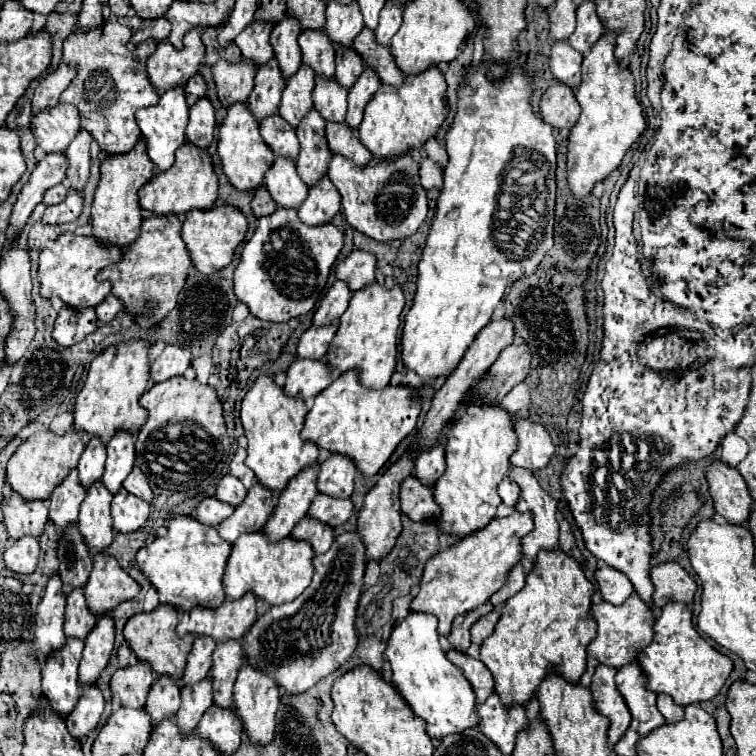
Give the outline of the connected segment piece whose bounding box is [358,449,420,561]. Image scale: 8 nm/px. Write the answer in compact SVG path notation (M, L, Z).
M408 449L396 463L392 463L384 471L384 475L378 479L374 489L364 499L364 507L360 509L360 515L358 515L358 533L362 535L362 539L366 543L366 557L368 557L368 561L372 561L372 559L380 561L384 555L390 553L390 549L396 543L396 537L400 533L400 499L398 499L398 489L400 489L402 479L414 471L414 461L416 461L418 455L420 455L418 449Z

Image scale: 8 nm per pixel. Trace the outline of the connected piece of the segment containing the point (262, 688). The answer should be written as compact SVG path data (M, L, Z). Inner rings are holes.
M244 661L240 673L238 673L238 681L234 685L234 709L238 713L238 717L244 723L244 731L248 733L248 739L252 743L258 745L266 745L272 741L274 737L274 715L276 709L280 705L280 689L278 685L274 685L272 677L266 677L266 673L258 673L254 669L254 665L250 665L248 661Z

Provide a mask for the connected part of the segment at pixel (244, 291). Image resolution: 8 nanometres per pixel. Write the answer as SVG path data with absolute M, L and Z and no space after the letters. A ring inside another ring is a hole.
M276 209L274 215L258 219L252 239L244 243L240 263L234 271L234 293L242 303L248 305L252 315L256 315L264 321L280 323L280 321L288 321L292 317L306 315L320 299L320 295L326 287L330 267L334 265L342 245L344 245L344 231L340 227L336 227L334 223L310 227L310 225L302 225L302 221L298 221L296 209Z

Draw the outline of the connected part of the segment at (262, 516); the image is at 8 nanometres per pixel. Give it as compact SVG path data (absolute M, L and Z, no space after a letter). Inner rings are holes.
M258 481L248 489L246 501L236 507L236 511L218 525L218 533L228 543L234 543L244 531L258 531L266 525L270 513L274 511L276 497L270 489L262 489Z

